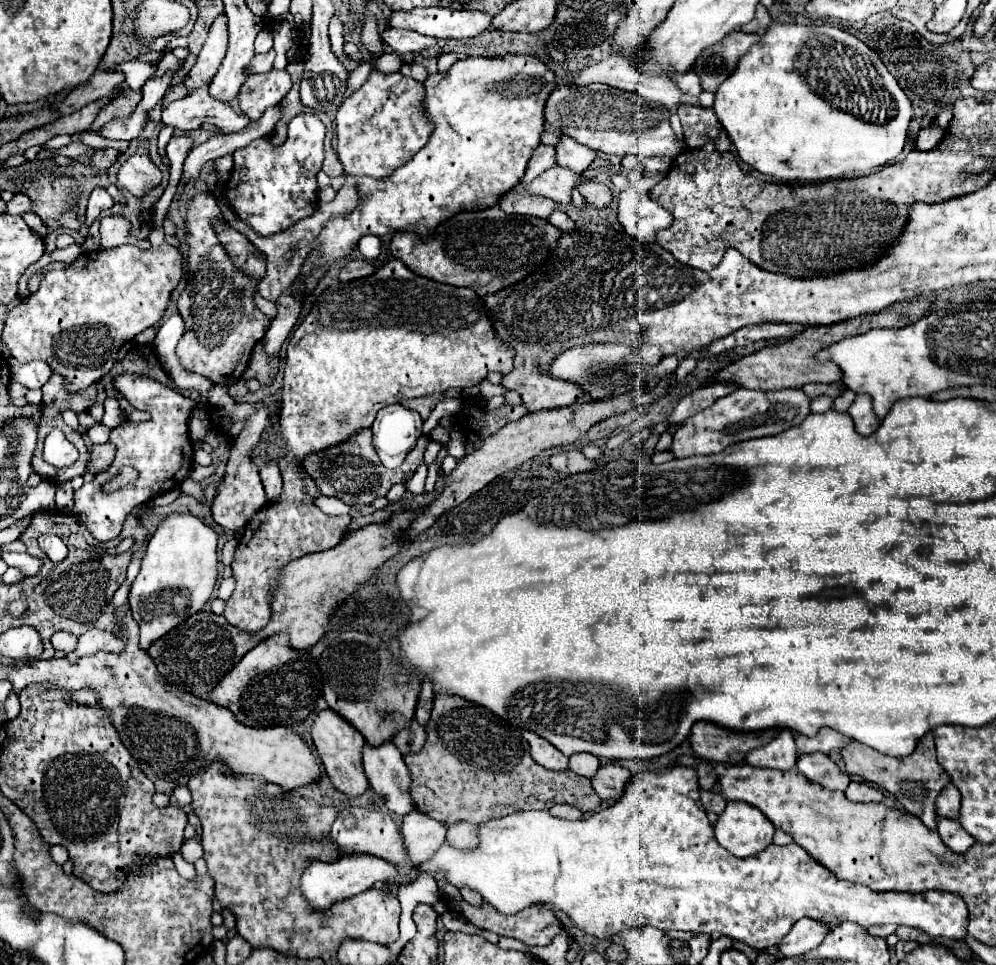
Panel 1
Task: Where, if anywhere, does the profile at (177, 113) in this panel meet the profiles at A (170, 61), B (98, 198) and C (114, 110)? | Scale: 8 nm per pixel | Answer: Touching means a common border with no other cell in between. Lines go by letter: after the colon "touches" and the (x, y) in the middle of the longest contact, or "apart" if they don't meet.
A: apart
B: apart
C: apart

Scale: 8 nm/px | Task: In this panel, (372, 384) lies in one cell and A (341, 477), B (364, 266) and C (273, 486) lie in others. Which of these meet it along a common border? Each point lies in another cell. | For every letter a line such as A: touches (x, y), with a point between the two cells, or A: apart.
A: touches (332, 446)
B: touches (358, 278)
C: touches (281, 485)

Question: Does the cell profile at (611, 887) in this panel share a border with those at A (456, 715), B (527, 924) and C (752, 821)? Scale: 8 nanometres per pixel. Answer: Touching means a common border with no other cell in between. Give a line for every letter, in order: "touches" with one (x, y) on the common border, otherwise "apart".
A: touches (512, 814)
B: touches (515, 912)
C: touches (731, 852)

